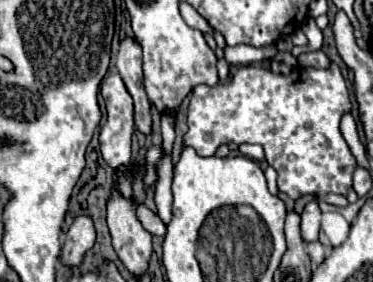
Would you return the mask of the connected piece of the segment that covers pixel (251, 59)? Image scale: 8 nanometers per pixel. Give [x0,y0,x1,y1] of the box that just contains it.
[224,44,278,66]

